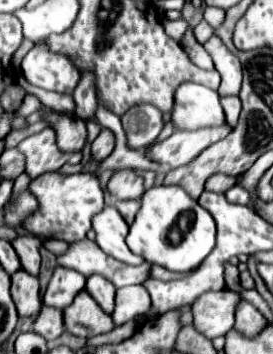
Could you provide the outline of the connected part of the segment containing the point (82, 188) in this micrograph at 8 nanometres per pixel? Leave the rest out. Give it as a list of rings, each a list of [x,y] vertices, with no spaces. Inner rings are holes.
[[[46,173],[30,183],[30,191],[38,195],[42,207],[38,209],[38,215],[30,217],[26,229],[38,233],[44,239],[64,239],[70,243],[84,239],[88,229],[92,227],[92,217],[104,207],[104,193],[100,189],[98,177],[90,173],[76,173],[76,175]]]

